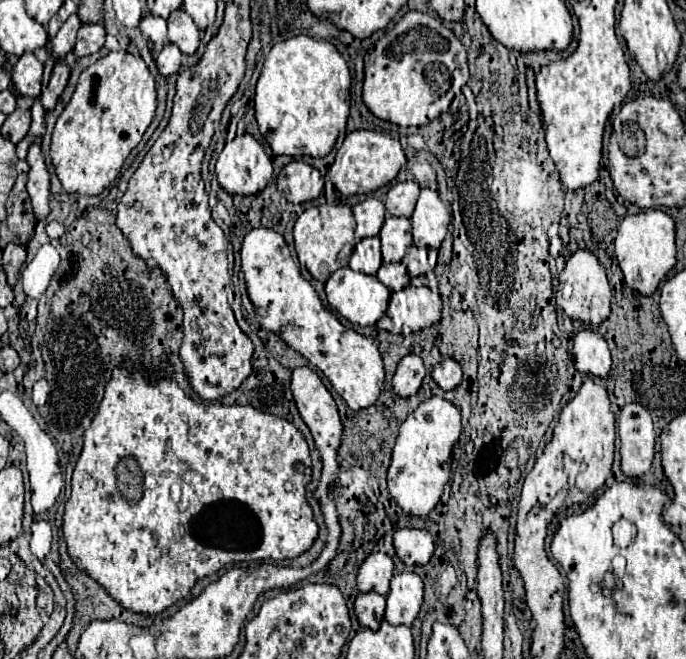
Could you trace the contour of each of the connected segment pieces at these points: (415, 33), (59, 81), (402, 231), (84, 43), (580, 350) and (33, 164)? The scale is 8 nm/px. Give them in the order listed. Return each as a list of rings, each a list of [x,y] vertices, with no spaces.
[[[408,11],[394,29],[374,43],[370,55],[374,61],[366,65],[362,99],[376,117],[400,127],[426,125],[436,119],[450,107],[456,91],[470,77],[464,45],[440,19],[428,13]]]
[[[58,59],[56,65],[54,65],[50,83],[44,89],[44,93],[42,93],[42,105],[44,105],[46,111],[50,111],[56,105],[56,99],[62,95],[68,79],[70,79],[70,67],[62,59]]]
[[[386,217],[382,229],[382,259],[388,261],[400,261],[408,247],[412,245],[412,225],[408,217]]]
[[[96,23],[96,25],[82,25],[78,31],[78,41],[74,47],[74,53],[84,57],[84,55],[92,55],[96,51],[100,51],[104,47],[104,39],[106,39],[106,29],[104,25]]]
[[[582,329],[574,337],[574,367],[580,373],[590,373],[596,377],[606,377],[610,371],[610,351],[606,339],[594,329]]]
[[[38,143],[30,145],[26,161],[30,165],[26,189],[30,193],[36,219],[44,221],[50,213],[50,171],[44,163],[44,157],[42,157],[42,151],[40,151]]]

